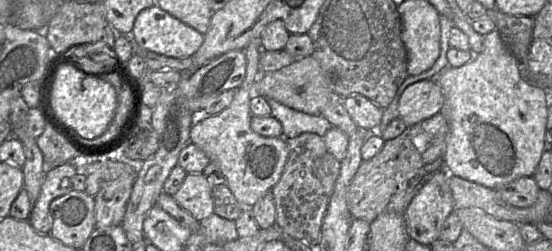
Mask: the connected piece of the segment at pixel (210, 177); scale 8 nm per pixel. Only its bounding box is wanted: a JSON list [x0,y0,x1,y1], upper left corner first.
[202,162,244,221]

